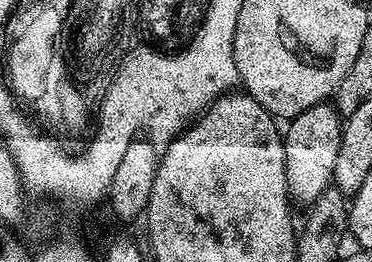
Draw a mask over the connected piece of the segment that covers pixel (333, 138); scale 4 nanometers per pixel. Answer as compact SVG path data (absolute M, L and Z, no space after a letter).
M328 102L314 104L314 108L306 108L298 117L287 123L288 131L283 131L285 184L293 203L311 204L327 186L333 185L334 163L338 160L338 148L342 144L342 115L335 105Z

